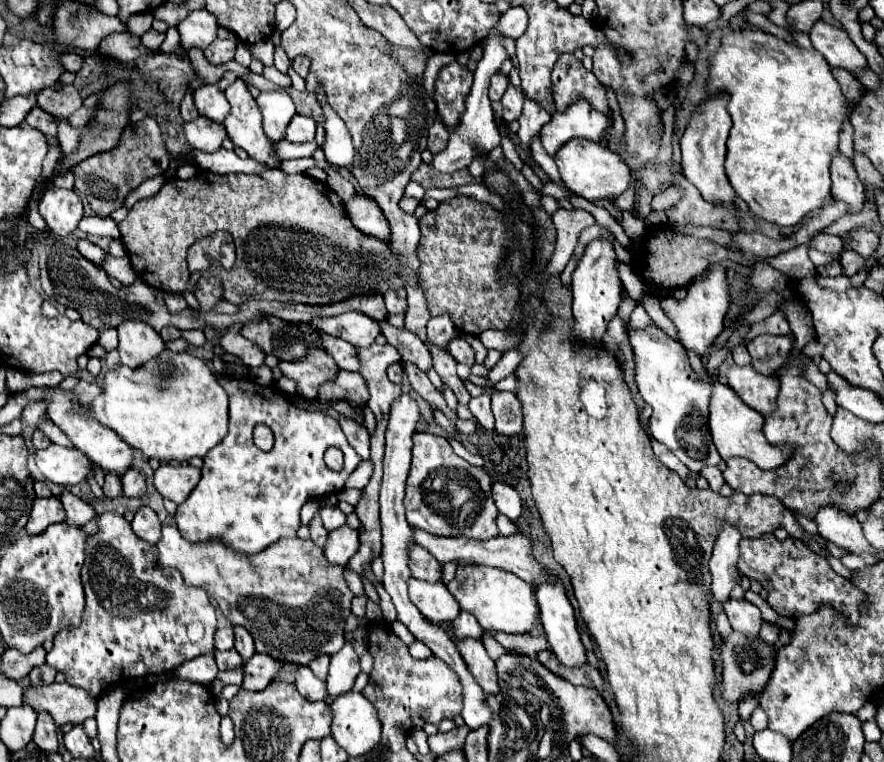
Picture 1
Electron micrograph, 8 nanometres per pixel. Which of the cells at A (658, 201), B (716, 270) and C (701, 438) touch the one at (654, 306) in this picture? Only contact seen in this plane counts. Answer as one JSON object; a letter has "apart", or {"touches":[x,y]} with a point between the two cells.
{"A":"apart","B":{"touches":[669,318]},"C":{"touches":[666,333]}}

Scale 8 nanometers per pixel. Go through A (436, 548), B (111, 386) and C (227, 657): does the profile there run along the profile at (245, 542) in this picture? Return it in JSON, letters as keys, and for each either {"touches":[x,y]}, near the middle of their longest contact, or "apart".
{"A":"apart","B":{"touches":[227,415]},"C":"apart"}

